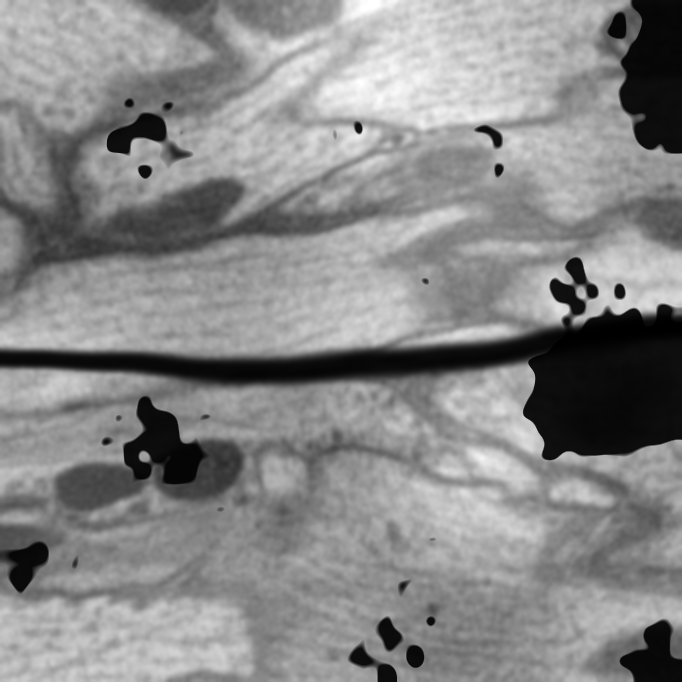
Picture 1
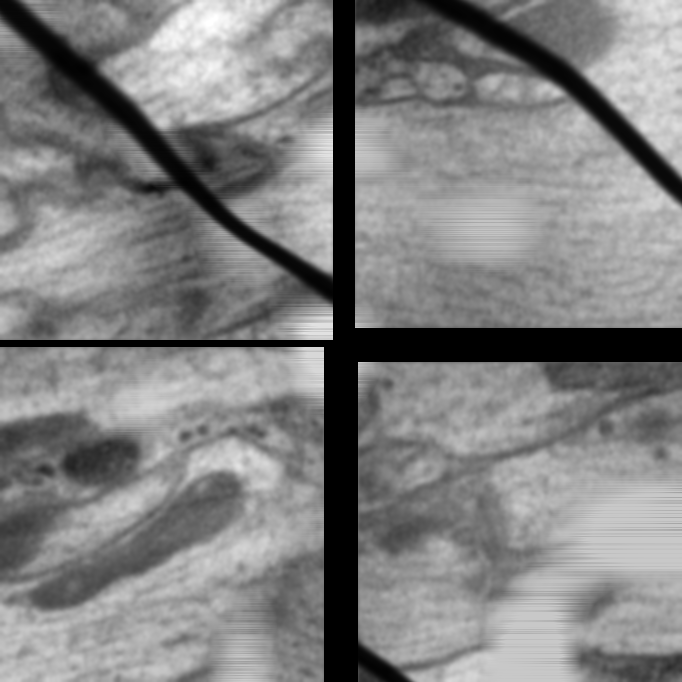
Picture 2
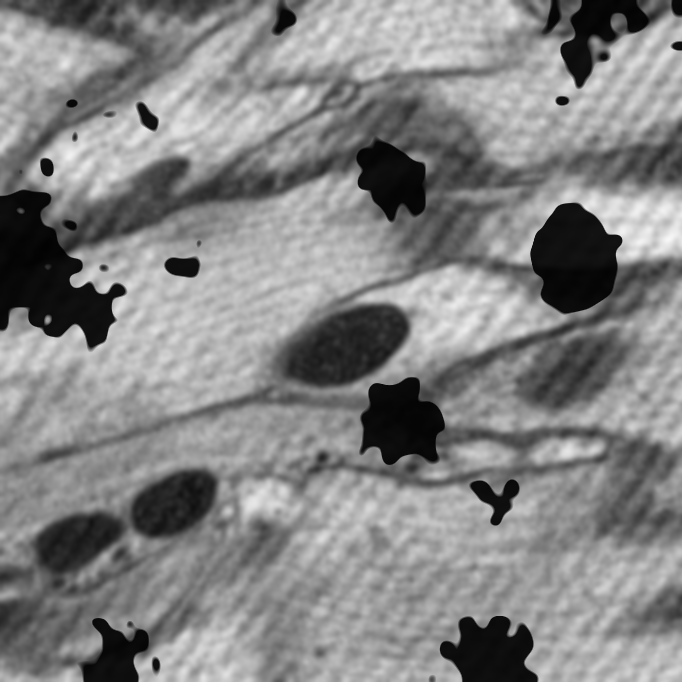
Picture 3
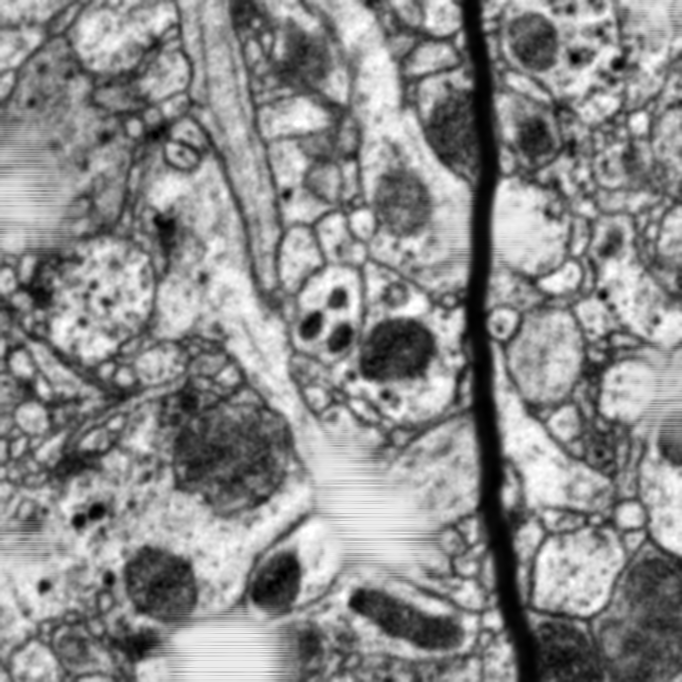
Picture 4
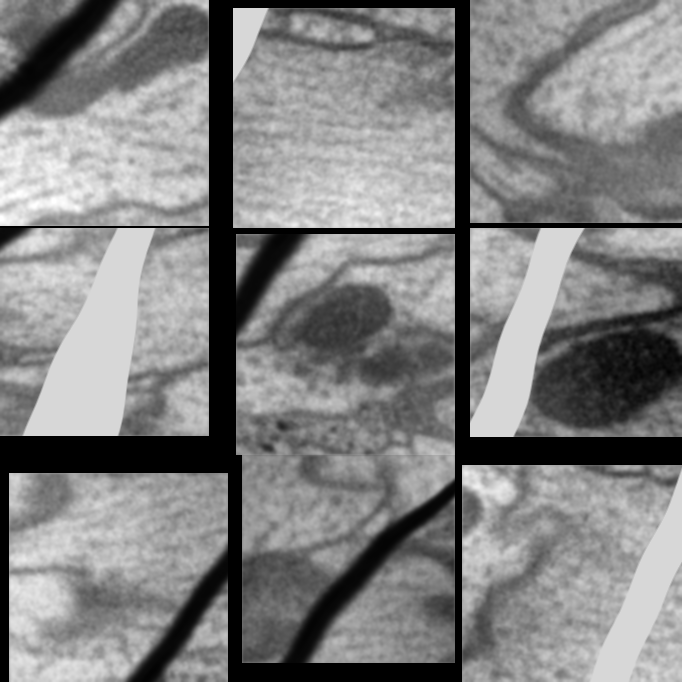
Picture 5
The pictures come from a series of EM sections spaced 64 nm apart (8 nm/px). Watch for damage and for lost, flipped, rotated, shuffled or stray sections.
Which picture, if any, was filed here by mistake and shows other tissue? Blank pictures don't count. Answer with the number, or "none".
4

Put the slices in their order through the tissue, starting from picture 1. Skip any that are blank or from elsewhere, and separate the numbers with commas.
1, 3, 5, 2

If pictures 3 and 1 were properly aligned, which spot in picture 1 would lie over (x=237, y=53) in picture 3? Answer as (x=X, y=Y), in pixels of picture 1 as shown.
(x=312, y=79)

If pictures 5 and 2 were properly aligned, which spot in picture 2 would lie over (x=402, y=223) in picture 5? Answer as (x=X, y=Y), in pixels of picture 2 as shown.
(x=601, y=293)

